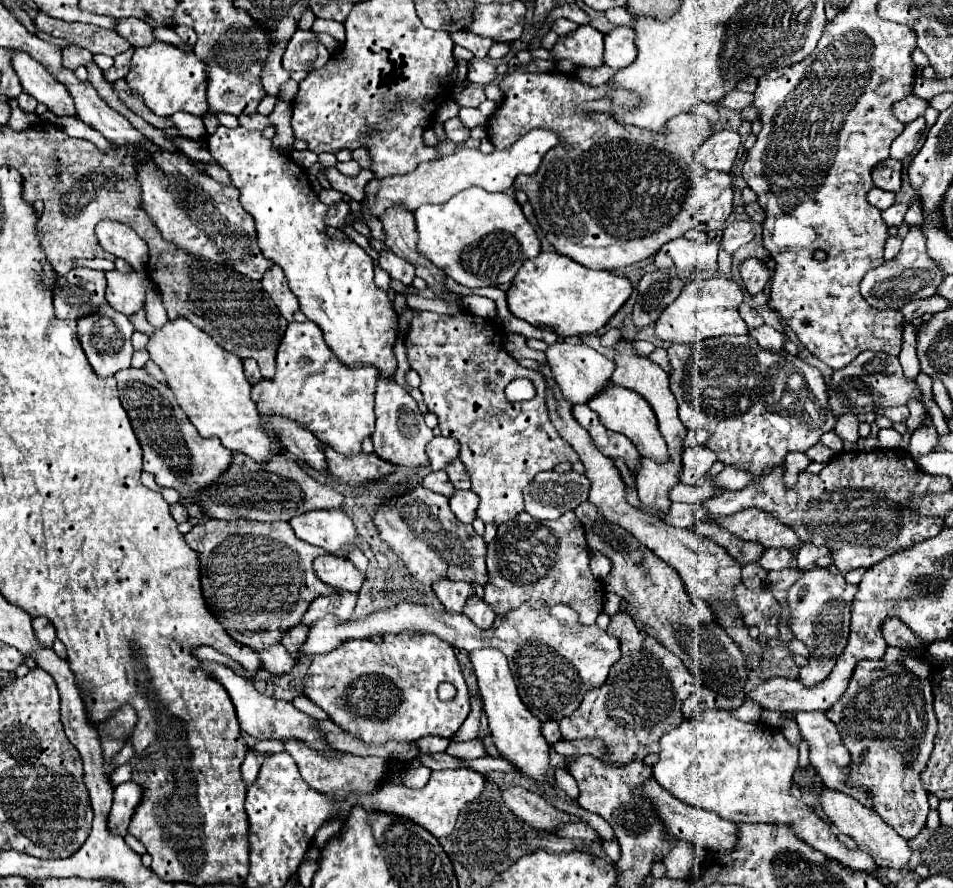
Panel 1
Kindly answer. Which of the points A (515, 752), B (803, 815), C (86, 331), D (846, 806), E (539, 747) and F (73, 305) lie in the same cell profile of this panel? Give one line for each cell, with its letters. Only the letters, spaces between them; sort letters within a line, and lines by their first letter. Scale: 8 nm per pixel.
A E
B
C
D
F

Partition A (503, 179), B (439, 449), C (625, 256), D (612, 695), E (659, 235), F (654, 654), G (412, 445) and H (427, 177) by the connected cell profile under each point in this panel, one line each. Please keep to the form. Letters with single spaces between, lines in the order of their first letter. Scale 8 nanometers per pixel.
A H
B
C E
D F
G

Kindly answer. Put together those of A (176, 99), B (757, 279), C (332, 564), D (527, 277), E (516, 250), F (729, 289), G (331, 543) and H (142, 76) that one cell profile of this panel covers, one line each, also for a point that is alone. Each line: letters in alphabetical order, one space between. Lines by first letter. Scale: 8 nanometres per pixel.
A H
B
C
D
E
F
G

